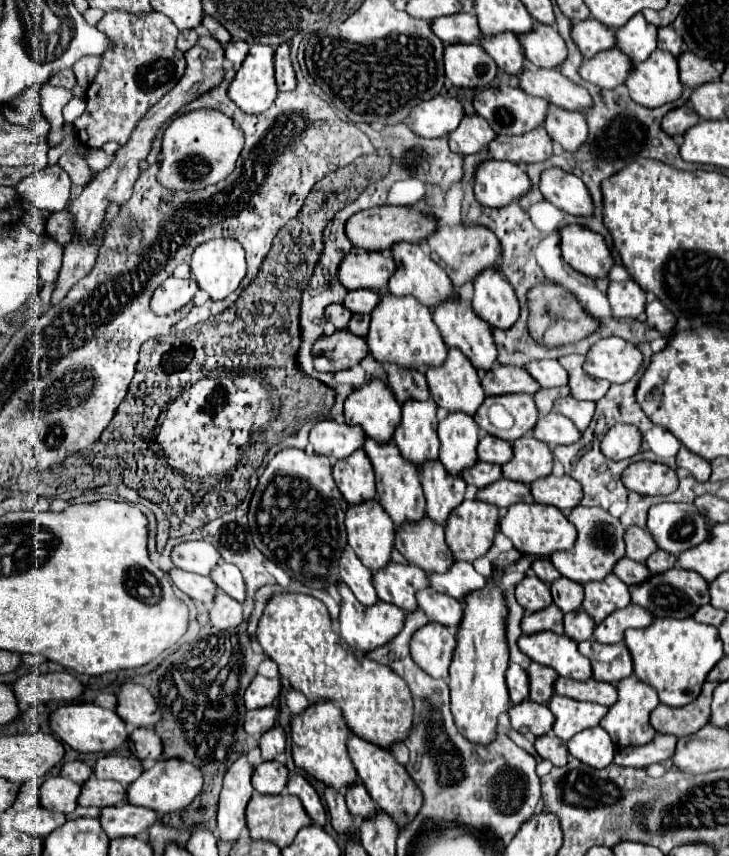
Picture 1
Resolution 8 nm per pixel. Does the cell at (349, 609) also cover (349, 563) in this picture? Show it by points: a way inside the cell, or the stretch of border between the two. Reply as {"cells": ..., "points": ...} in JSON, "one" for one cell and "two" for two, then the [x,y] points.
{"cells":"two","points":[[341,580],[352,590],[353,596],[356,596],[356,599],[362,605],[371,607],[379,600]]}

